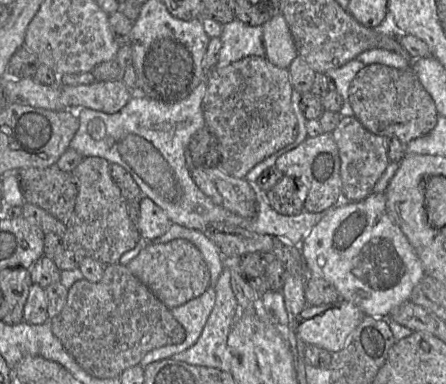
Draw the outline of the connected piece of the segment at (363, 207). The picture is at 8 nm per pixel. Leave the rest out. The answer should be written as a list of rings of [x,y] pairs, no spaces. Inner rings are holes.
[[[384,192],[371,193],[367,198],[359,202],[341,202],[324,212],[321,220],[307,233],[300,243],[300,251],[305,262],[306,271],[315,277],[320,277],[332,283],[339,292],[341,299],[353,303],[364,315],[388,318],[393,308],[410,300],[413,288],[425,276],[423,265],[407,237],[399,226],[390,218],[386,210],[386,196]]]

